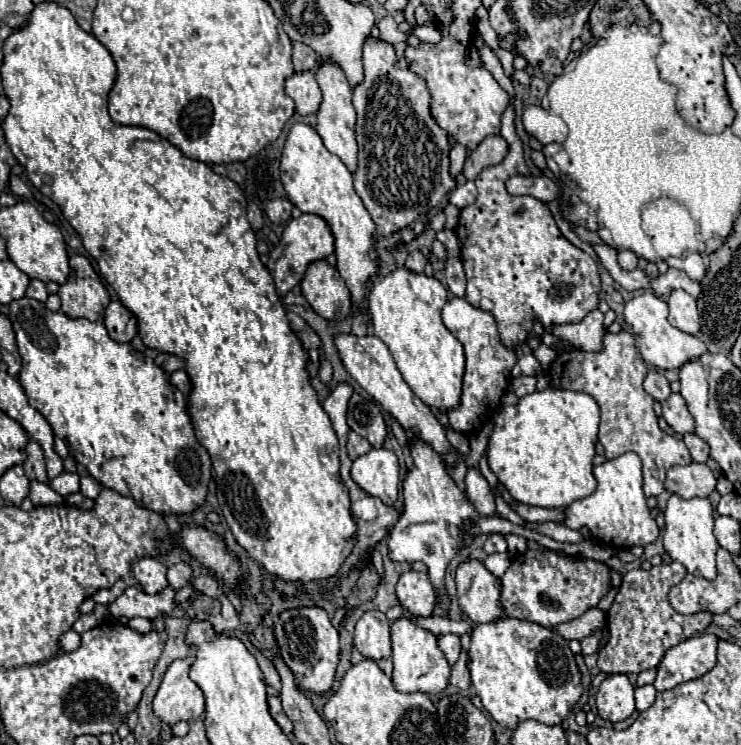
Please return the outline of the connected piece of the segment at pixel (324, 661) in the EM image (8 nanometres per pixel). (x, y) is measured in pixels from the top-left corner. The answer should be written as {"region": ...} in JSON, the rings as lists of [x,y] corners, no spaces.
{"region":[[[292,608],[284,610],[274,624],[280,656],[294,674],[296,684],[306,676],[306,690],[310,694],[326,694],[334,684],[336,666],[340,662],[338,630],[330,624],[328,614],[322,608]]]}

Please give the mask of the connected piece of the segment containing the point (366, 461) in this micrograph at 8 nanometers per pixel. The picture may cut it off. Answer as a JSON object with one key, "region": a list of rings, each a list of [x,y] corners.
{"region":[[[372,448],[368,454],[356,458],[352,464],[352,478],[370,496],[380,498],[388,506],[398,498],[400,464],[392,450]]]}

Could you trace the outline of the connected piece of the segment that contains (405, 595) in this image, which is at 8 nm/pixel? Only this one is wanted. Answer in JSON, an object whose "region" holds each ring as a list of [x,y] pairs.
{"region":[[[408,570],[396,584],[400,604],[414,616],[430,616],[436,606],[436,592],[424,572]]]}

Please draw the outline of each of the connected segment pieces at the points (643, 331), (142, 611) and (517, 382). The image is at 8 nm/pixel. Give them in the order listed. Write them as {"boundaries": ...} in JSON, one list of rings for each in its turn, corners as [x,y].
{"boundaries":[[[[652,292],[640,294],[640,296],[632,298],[630,302],[626,302],[624,318],[634,328],[636,344],[638,344],[638,350],[640,350],[642,358],[648,364],[656,366],[658,370],[682,368],[686,362],[692,362],[694,358],[698,358],[704,352],[708,352],[708,346],[700,338],[696,338],[692,334],[686,334],[686,332],[670,326],[670,322],[668,322],[668,304],[664,300],[660,300]]],[[[138,586],[126,588],[126,592],[122,596],[118,596],[108,606],[108,610],[114,618],[126,616],[128,620],[132,620],[136,616],[154,620],[154,616],[170,614],[170,610],[174,610],[174,608],[176,608],[176,600],[174,600],[174,590],[172,588],[166,588],[164,592],[160,592],[156,596],[148,596]]],[[[522,376],[514,378],[511,385],[512,391],[518,398],[536,390],[536,376]]]]}

